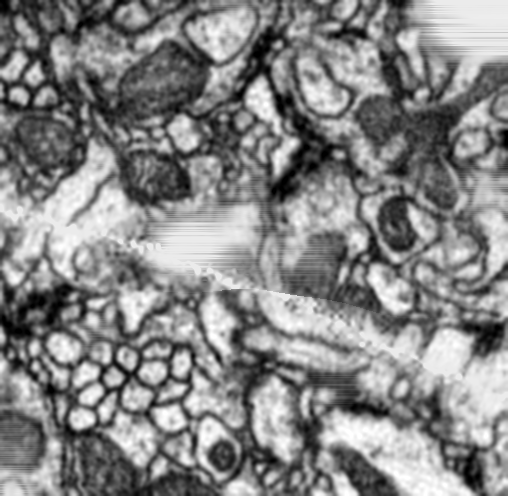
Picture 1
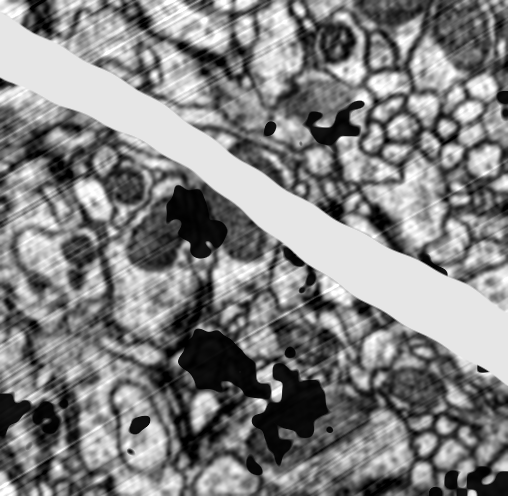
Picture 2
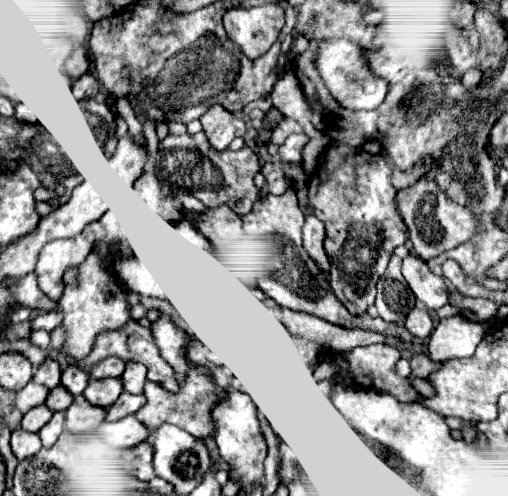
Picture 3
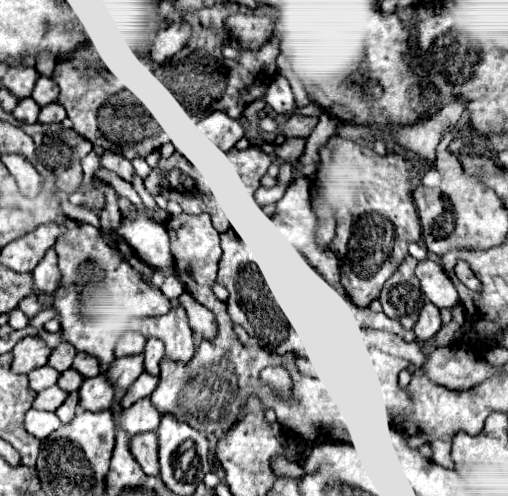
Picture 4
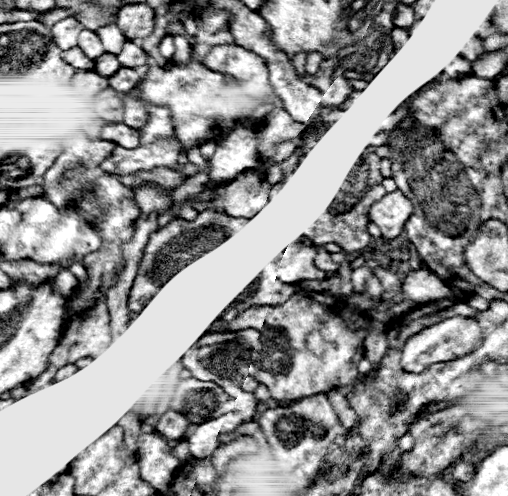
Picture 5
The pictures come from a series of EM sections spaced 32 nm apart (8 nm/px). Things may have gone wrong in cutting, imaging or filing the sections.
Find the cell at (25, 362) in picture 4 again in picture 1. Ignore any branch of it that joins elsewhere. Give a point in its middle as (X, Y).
(67, 350)

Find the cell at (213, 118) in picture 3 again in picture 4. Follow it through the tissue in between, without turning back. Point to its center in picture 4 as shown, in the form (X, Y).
(219, 131)

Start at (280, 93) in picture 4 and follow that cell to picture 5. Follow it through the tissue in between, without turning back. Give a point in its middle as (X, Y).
(420, 288)

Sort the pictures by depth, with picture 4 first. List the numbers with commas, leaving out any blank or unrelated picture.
4, 2, 5, 3, 1

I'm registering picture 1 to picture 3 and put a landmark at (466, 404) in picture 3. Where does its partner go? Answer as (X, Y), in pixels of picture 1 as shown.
(462, 429)

